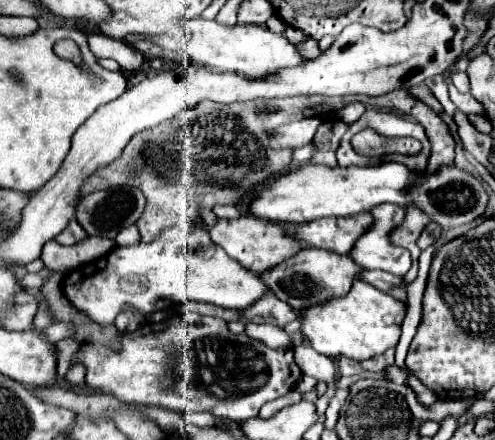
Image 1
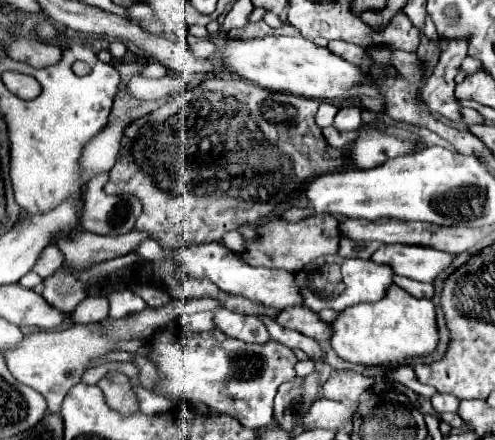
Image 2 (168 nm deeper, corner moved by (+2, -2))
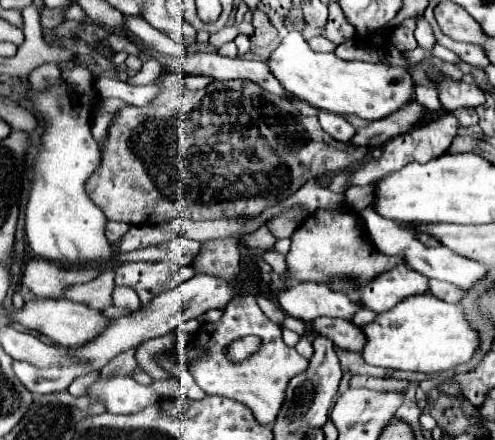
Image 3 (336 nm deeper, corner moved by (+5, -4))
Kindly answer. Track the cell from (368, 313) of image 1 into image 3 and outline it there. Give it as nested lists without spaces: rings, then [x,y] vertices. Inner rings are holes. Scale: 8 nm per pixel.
[[[429,293],[407,297],[407,301],[401,301],[395,309],[379,313],[375,321],[361,325],[361,331],[365,335],[365,345],[359,355],[363,355],[365,363],[399,371],[447,371],[469,361],[479,345],[461,307],[445,303]]]

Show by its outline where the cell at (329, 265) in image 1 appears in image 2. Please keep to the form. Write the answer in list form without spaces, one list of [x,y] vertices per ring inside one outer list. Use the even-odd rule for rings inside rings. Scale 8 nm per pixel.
[[[340,255],[322,257],[314,263],[306,265],[296,273],[298,287],[302,287],[302,295],[306,295],[306,305],[314,311],[334,309],[344,311],[346,307],[358,303],[376,303],[386,291],[394,285],[394,271],[388,263],[376,263],[372,259],[344,259]]]

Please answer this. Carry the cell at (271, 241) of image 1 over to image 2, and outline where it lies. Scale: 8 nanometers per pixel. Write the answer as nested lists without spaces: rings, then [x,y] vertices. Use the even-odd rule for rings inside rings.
[[[312,215],[298,223],[284,223],[284,221],[272,219],[268,223],[262,223],[258,229],[262,237],[256,241],[248,241],[248,251],[240,255],[252,267],[284,269],[290,273],[298,273],[306,263],[312,263],[314,259],[322,255],[334,255],[338,253],[338,247],[340,247],[338,221],[332,215]]]

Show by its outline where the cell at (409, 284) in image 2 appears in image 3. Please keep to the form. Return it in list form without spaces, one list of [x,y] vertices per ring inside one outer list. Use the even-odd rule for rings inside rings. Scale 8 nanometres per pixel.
[[[431,281],[431,289],[427,289],[427,293],[449,303],[457,303],[461,299],[461,289],[451,283],[443,283],[443,281]]]

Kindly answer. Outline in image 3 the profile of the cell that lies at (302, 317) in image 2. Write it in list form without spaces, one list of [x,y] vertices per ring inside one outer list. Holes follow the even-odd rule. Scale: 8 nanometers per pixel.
[[[317,317],[311,323],[313,333],[323,333],[323,337],[331,337],[335,341],[335,347],[359,351],[363,347],[363,333],[359,327],[345,319],[333,319],[333,317]]]

